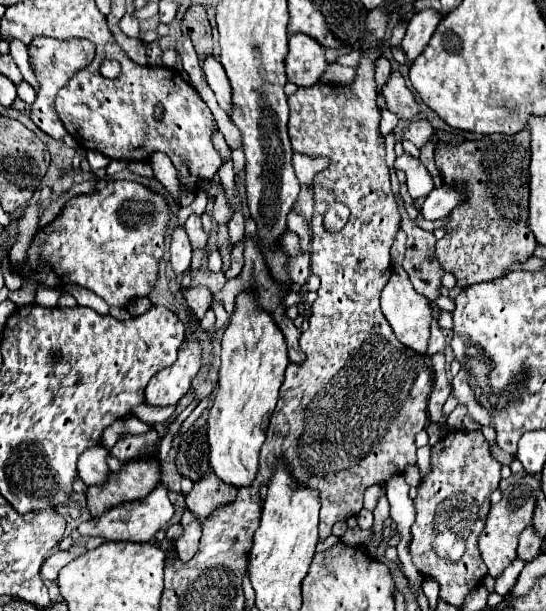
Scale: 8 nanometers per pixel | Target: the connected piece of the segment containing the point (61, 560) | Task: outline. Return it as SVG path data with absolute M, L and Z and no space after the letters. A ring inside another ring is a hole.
M71 546L71 548L67 548L67 550L55 552L53 556L49 556L49 558L43 562L41 574L43 574L47 580L55 580L57 574L59 574L59 570L61 570L63 566L67 566L71 560L75 560L77 556L81 556L83 552L85 552L83 546Z

